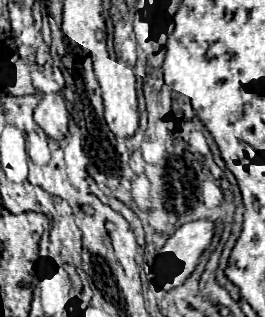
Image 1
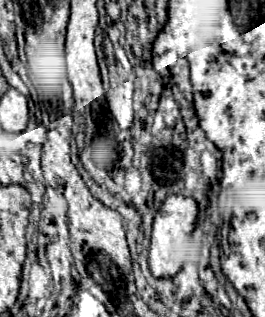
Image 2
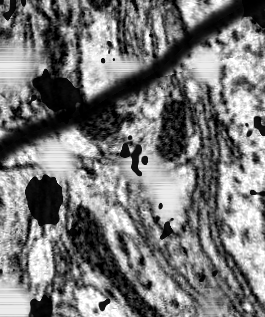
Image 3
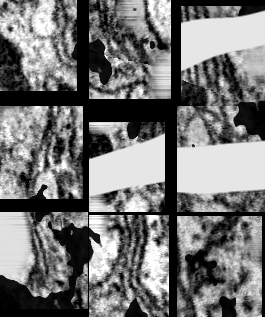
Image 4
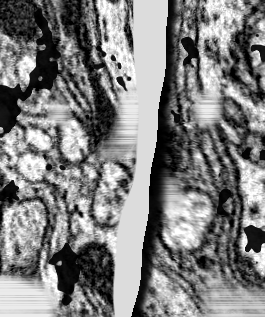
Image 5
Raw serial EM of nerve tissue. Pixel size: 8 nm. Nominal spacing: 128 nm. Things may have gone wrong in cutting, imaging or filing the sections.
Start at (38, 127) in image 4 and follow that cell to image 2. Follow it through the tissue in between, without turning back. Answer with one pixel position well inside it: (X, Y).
(2, 215)

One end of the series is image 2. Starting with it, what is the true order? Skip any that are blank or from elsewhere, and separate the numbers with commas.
2, 1, 3, 4, 5

